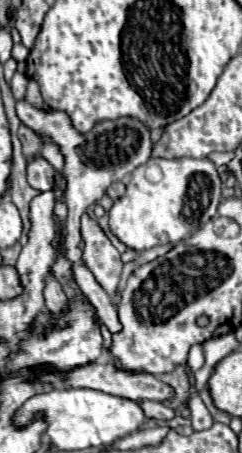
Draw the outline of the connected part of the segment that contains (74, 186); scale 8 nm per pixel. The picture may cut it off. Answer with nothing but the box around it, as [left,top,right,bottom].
[17,100,151,334]

